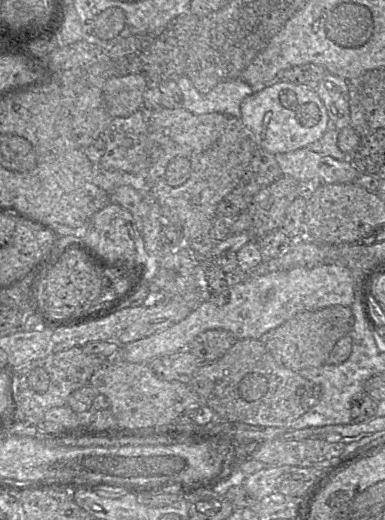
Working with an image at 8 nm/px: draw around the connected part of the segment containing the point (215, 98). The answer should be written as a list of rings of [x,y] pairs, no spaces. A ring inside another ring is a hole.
[[[186,75],[176,83],[183,94],[182,108],[189,112],[201,115],[222,113],[240,119],[243,100],[264,88],[251,87],[241,79],[234,79],[220,82],[209,93],[201,93]]]

